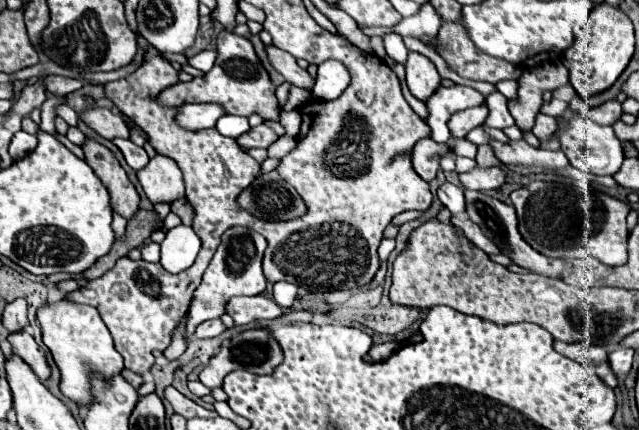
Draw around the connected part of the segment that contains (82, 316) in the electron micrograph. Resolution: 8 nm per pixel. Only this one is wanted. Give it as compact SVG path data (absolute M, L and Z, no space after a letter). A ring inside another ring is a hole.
M59 300L55 304L45 304L37 312L41 324L43 342L49 348L59 372L61 392L75 400L79 406L93 404L93 390L89 388L89 372L101 372L101 376L113 376L123 370L123 358L113 348L113 338L101 320L97 308L75 304L69 300Z

